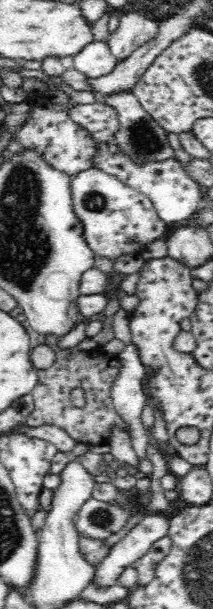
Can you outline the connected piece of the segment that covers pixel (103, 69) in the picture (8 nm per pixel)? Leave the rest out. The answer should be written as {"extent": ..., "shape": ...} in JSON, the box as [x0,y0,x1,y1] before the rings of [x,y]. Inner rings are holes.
{"extent":[73,40,118,78],"shape":[[[93,40],[73,55],[75,69],[89,78],[105,76],[118,64],[117,58],[111,54],[108,42]]]}

